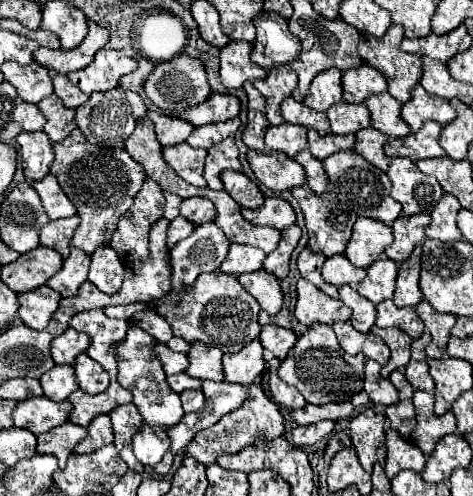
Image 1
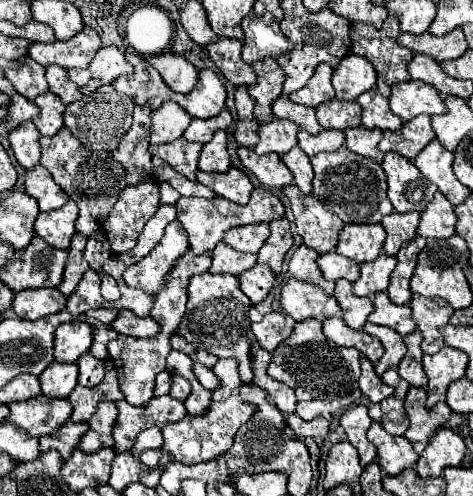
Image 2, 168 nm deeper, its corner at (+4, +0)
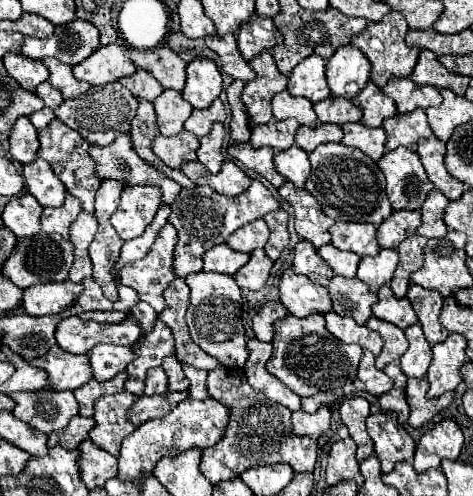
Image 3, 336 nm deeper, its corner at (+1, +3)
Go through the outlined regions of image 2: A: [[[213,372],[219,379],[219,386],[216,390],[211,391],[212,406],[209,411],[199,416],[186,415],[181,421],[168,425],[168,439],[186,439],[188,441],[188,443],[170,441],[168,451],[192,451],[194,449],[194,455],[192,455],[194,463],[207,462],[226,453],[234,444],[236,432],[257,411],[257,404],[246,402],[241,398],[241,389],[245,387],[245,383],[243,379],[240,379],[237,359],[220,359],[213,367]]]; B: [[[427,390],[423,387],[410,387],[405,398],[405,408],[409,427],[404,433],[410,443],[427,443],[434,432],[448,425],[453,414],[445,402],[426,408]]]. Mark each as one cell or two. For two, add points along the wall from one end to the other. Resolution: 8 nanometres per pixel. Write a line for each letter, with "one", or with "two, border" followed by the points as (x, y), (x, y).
A: one
B: one

